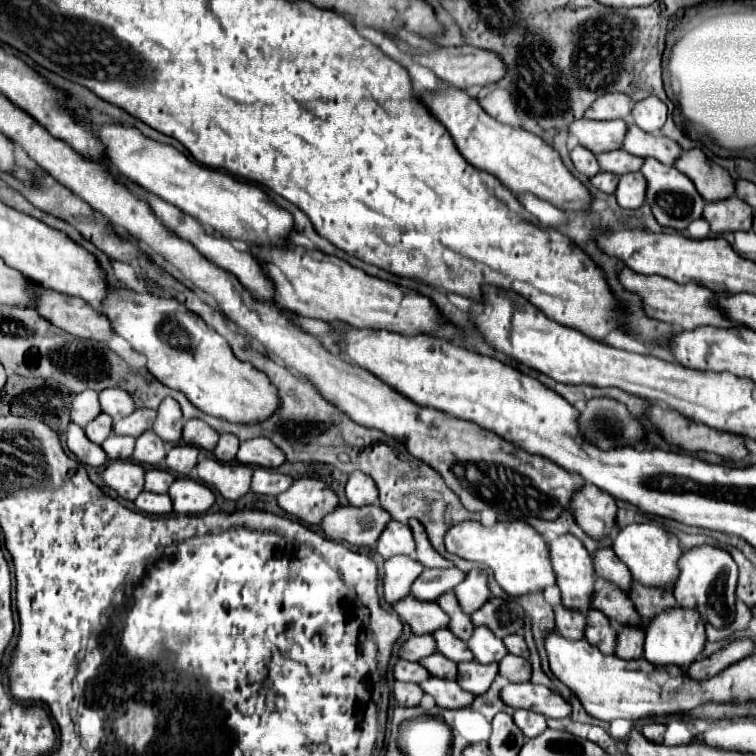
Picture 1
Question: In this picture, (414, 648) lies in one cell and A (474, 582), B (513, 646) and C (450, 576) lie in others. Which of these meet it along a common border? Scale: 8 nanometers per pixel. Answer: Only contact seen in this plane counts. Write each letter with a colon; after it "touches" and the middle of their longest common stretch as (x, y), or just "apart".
A: apart
B: apart
C: apart

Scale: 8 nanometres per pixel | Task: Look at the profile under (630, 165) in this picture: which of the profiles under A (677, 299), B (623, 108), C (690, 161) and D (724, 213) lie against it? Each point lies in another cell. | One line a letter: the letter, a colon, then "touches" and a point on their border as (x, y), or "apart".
A: apart
B: apart
C: apart
D: apart

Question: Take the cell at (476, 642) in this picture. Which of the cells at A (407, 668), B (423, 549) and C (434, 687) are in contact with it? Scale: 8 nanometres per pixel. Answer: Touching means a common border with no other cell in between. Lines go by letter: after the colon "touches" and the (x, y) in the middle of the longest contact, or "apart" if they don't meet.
A: apart
B: apart
C: apart

